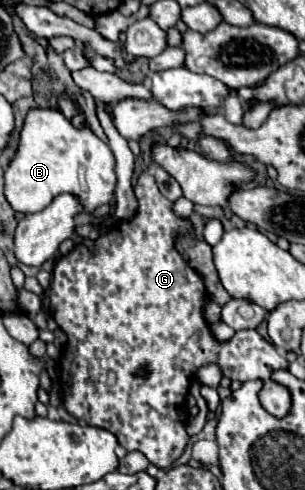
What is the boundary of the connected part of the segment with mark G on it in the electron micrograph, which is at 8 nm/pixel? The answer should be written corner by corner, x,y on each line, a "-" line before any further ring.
144,172
140,178
138,178
138,184
134,186
134,192
136,192
136,198
138,198
138,212
132,220
128,222
120,222
116,224
108,234
100,236
96,242
94,242
94,252
88,250
86,246
76,246
70,254
62,256
56,266
54,266
54,278
52,278
52,284
50,284
50,292
48,292
48,298
50,298
50,312
52,312
52,318
56,320
56,324
66,332
68,336
68,344
58,360
58,366
60,366
60,382
62,382
62,388
64,388
64,406
66,410
76,416
78,420
86,420
86,424
90,426
98,426
98,428
104,428
108,432
112,432
116,438
118,438
118,444
124,446
128,452
132,450
138,450
142,452
150,464
162,468
162,470
168,470
172,466
172,462
176,458
180,458
180,454
184,452
186,444
188,444
188,432
186,432
186,392
188,392
188,386
194,378
194,372
200,368
200,366
206,366
206,364
218,364
222,368
222,374
228,376
230,380
240,380
240,382
246,382
246,380
256,380
256,378
270,378
270,374
274,370
280,370
280,368
288,368
288,360
284,358
284,354
278,354
278,350
268,342
264,340
256,330
248,330
248,342
216,342
210,334
210,328
208,328
208,322
204,320
202,316
202,306
204,306
204,300
206,300
206,288
204,288
204,282
202,278
192,270
188,268
188,264
184,262
184,258
178,254
176,246
174,246
174,240
176,240
176,234
182,234
182,232
192,232
192,226
190,226
190,220
182,220
178,216
174,216
172,212
172,202
166,200
156,182
154,182
154,176
150,172

